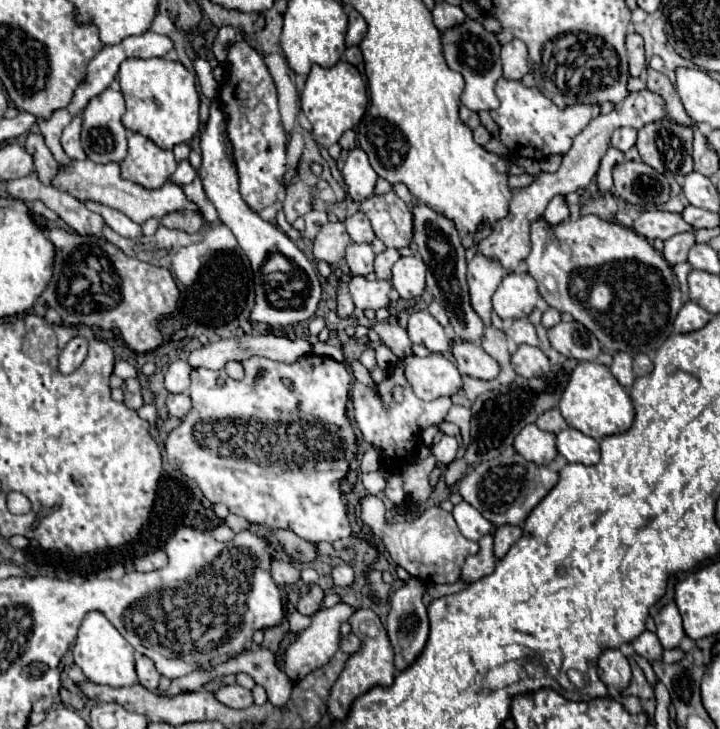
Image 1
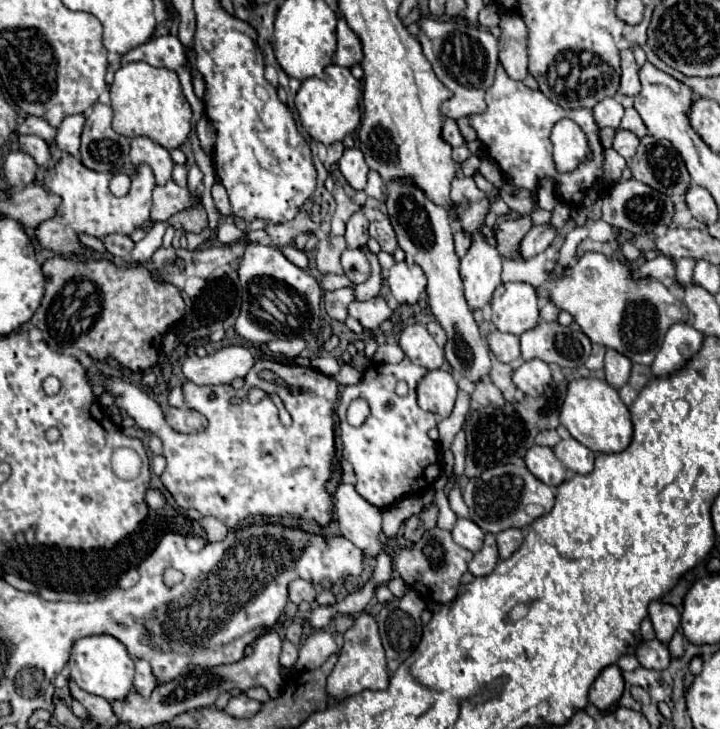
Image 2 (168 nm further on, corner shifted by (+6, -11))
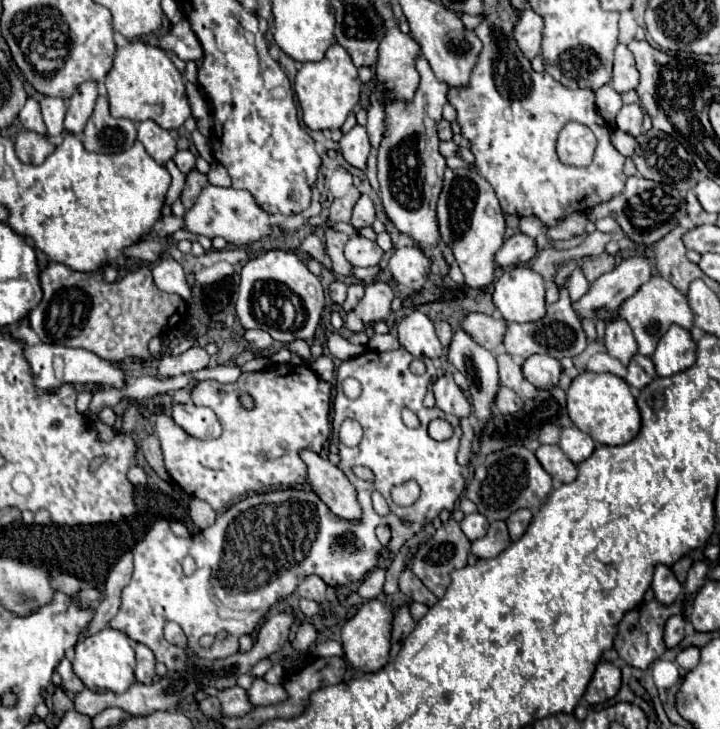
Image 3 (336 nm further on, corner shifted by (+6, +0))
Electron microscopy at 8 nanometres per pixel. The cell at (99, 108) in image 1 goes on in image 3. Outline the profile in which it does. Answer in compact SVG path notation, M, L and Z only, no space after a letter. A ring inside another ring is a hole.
M99 96L81 140L89 152L117 154L133 146L137 140L137 128L129 118L113 118L109 114L107 98Z

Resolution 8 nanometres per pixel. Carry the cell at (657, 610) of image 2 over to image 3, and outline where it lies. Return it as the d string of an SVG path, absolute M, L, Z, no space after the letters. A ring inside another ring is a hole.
M663 564L655 566L655 574L653 574L653 584L651 586L655 590L655 598L659 602L663 602L663 604L673 604L683 594L683 586L675 578L673 570L669 566L663 566Z

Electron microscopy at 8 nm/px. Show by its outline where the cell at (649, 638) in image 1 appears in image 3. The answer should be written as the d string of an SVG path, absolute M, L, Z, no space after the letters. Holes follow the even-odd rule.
M671 616L665 624L665 644L667 648L677 646L685 636L685 618L683 616Z

